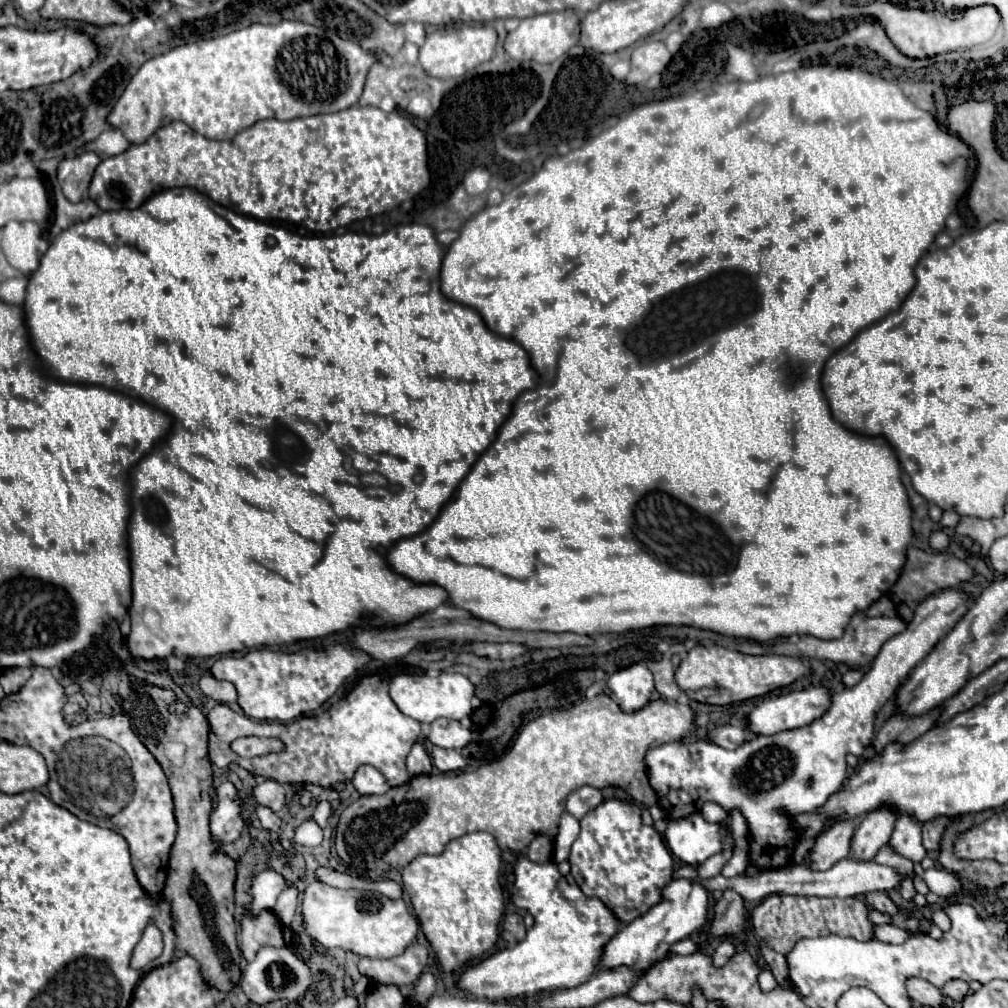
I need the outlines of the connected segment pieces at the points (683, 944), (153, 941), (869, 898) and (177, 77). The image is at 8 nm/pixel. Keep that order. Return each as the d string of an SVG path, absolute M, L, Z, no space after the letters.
M683 939L683 941L675 943L675 945L671 947L671 951L673 951L673 953L679 953L679 955L691 955L691 953L699 951L699 945L697 945L695 941L691 941L691 939Z
M155 925L145 929L141 940L135 946L131 956L131 967L141 969L161 955L163 951L163 935Z
M873 891L873 893L865 893L865 903L871 905L873 909L877 909L879 913L887 913L887 915L897 915L899 909L897 905L887 897L885 891Z
M281 21L277 25L249 25L247 29L235 29L223 37L175 47L173 51L143 63L115 103L115 109L107 115L107 121L119 129L131 145L147 141L151 133L171 121L183 121L207 139L227 141L253 123L267 119L267 115L285 121L319 113L335 113L355 105L363 93L365 75L375 61L375 53L363 51L353 41L343 41L337 33L329 33L307 23Z

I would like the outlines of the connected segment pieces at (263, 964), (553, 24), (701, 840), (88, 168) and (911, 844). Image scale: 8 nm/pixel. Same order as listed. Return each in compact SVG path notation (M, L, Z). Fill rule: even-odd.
M263 947L263 949L259 949L257 957L251 963L247 963L247 967L243 969L241 987L243 987L245 995L257 1005L265 1005L265 1003L275 1001L275 999L297 1001L297 997L305 995L307 991L317 993L321 999L331 997L329 981L315 975L311 971L311 967L307 963L303 963L301 959L297 959L297 955L291 953L287 947L279 947L279 949L277 947Z
M573 11L561 13L543 13L521 19L519 27L511 31L503 43L505 53L513 61L535 61L535 63L553 63L565 55L579 41L579 17Z
M693 813L685 819L669 821L665 843L679 861L699 865L723 849L723 833L727 833L725 827L711 825L701 813Z
M83 153L73 159L63 159L59 163L59 183L69 201L81 201L87 195L91 177L101 157L97 153Z
M899 817L895 831L891 835L889 845L901 853L903 857L919 863L925 857L925 849L921 843L921 821L915 821L915 817Z

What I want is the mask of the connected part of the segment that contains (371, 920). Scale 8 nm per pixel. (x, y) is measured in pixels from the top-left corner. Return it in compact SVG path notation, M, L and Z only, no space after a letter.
M309 885L303 899L305 931L323 947L341 947L357 957L391 959L403 953L419 933L419 919L403 899L389 899L377 891L335 889L329 885Z

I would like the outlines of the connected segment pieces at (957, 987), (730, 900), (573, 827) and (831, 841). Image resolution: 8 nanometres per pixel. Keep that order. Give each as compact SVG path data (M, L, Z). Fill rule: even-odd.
M955 979L955 981L949 981L949 983L941 989L941 993L947 995L947 997L951 997L953 1001L963 1001L963 997L969 993L969 985L967 985L965 981Z
M733 889L723 891L723 897L719 903L713 905L715 917L713 917L713 927L711 935L729 935L735 937L735 941L743 941L743 917L745 917L745 907L743 907L743 897L735 893Z
M567 811L561 815L561 825L559 825L559 833L555 837L555 847L553 847L553 861L561 863L569 859L571 853L571 845L579 835L579 821L569 815Z
M845 819L845 821L835 823L825 835L821 835L809 855L811 869L825 871L825 869L833 867L837 861L849 857L851 855L851 837L853 837L855 829L857 829L857 821Z

